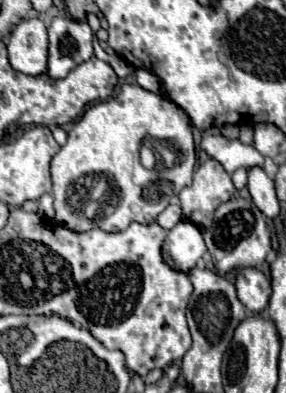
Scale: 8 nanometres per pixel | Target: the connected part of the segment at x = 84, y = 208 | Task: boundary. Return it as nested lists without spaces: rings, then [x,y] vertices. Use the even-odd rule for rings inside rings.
[[[124,84],[118,96],[94,104],[74,124],[68,132],[68,142],[52,158],[54,220],[76,232],[94,226],[118,232],[126,230],[132,222],[150,224],[184,186],[192,184],[194,164],[194,138],[188,116],[168,98],[152,94],[138,84]],[[146,136],[170,140],[178,152],[178,164],[162,170],[146,170],[138,158]]]

